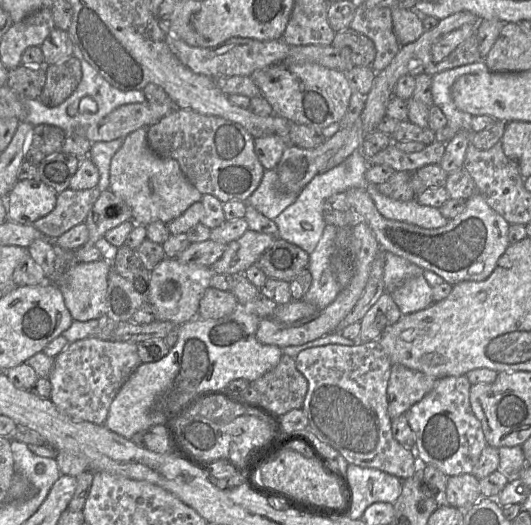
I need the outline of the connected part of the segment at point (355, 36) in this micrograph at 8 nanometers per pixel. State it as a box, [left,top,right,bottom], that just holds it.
[331,28,376,67]

